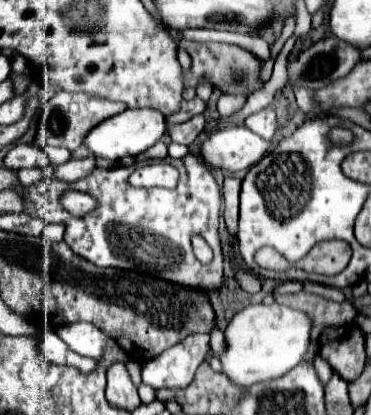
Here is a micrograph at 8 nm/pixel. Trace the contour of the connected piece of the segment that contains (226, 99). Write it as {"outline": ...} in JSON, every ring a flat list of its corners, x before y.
{"outline":[[222,95,218,101,216,101,216,109,222,117,230,115,230,111,238,111,242,109,242,105,246,103,246,99,234,99,234,95]]}

